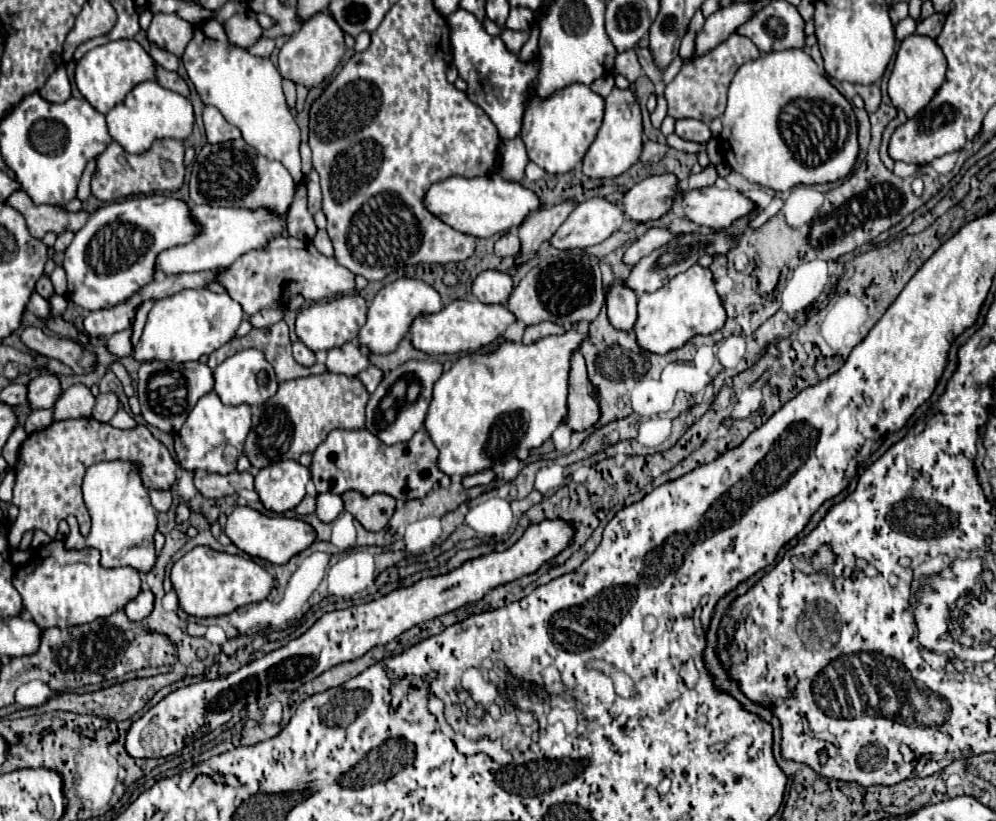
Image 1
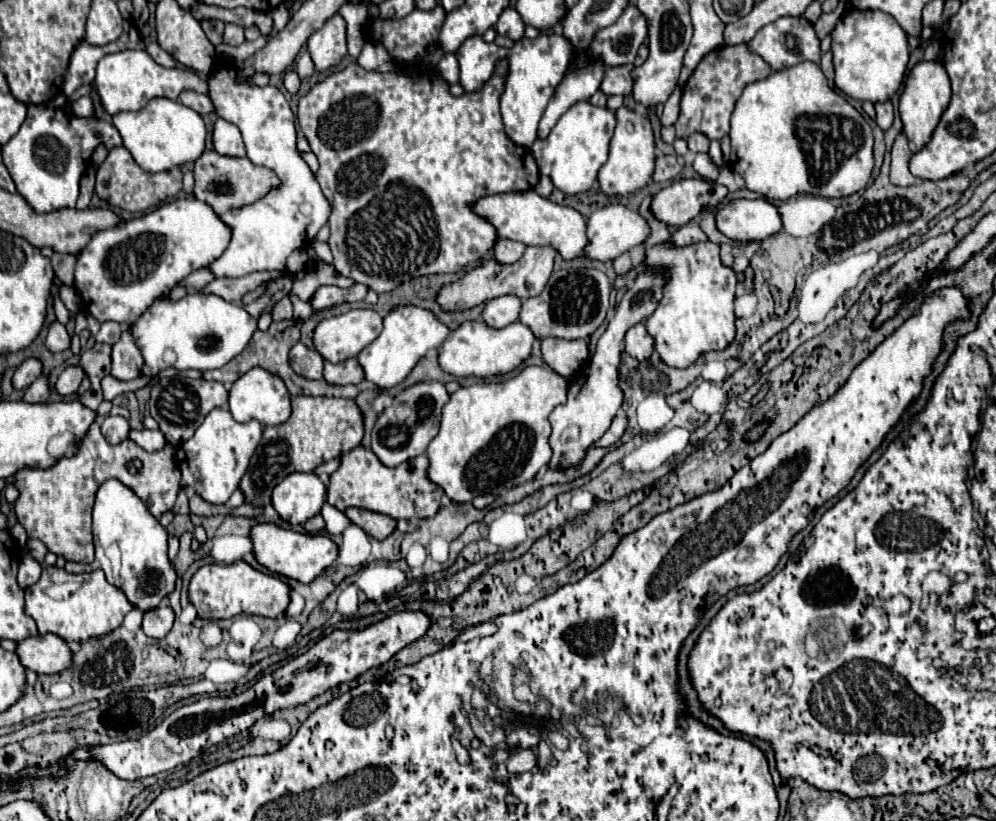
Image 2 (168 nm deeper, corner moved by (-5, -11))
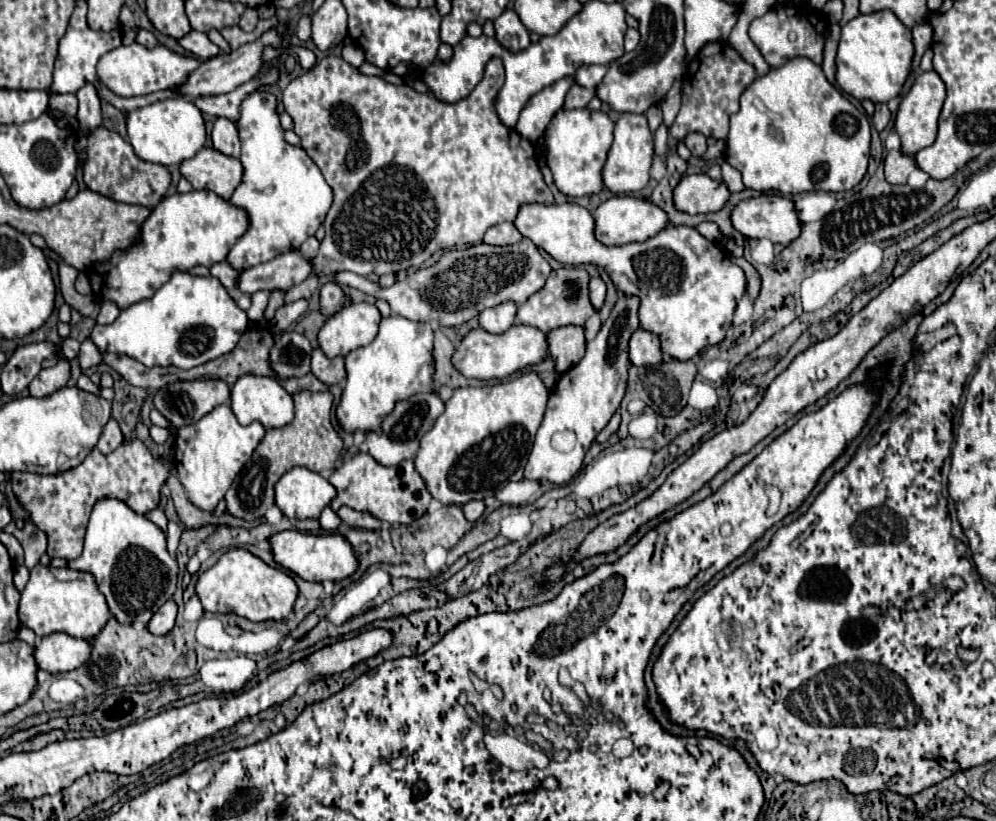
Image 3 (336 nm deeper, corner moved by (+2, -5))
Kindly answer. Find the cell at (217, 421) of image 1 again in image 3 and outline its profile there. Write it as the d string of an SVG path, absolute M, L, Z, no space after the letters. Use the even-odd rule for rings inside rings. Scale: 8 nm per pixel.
M219 405L195 425L179 429L175 467L179 471L179 481L183 483L189 501L203 511L213 511L237 477L237 473L241 471L241 467L251 459L265 433L265 427L257 421L247 427L239 425L229 405Z

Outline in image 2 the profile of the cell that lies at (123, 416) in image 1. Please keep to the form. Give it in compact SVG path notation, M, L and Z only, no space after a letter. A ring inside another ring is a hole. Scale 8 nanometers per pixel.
M142 429L142 431L130 431L128 435L136 445L140 445L144 451L158 451L166 445L166 439L164 435L156 429L156 431L148 431L148 429Z

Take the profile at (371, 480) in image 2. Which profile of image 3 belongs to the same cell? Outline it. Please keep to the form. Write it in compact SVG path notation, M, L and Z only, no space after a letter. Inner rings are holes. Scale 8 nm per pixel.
M359 453L347 461L343 461L337 471L331 475L329 483L337 489L337 497L331 501L331 509L337 511L339 507L351 507L355 511L371 513L379 521L387 521L391 525L397 523L411 523L419 519L433 499L419 473L415 473L413 461L403 461L395 467L379 465L371 455Z

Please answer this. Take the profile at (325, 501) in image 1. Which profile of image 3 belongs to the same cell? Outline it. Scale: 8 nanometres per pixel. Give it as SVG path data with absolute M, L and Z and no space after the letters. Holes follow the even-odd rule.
M331 507L323 509L323 513L321 513L321 517L319 517L319 523L321 523L321 529L323 529L323 531L337 531L337 527L341 525L337 513L335 513Z

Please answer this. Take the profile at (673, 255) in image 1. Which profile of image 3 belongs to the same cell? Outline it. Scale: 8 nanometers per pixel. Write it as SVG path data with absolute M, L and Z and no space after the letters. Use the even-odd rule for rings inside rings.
M619 293L619 299L609 315L609 321L605 321L597 337L587 343L585 357L561 375L561 379L549 395L545 419L537 431L533 451L523 471L523 479L549 481L561 485L569 483L571 477L579 471L587 445L609 423L625 395L627 371L631 367L627 343L631 339L631 333L639 329L637 309L637 297L627 297Z

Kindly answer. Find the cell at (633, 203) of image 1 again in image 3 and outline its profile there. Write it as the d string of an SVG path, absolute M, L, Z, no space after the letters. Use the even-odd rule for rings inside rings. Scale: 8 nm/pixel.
M705 173L685 175L675 187L675 207L685 213L711 213L725 207L731 191L723 181L715 181Z

